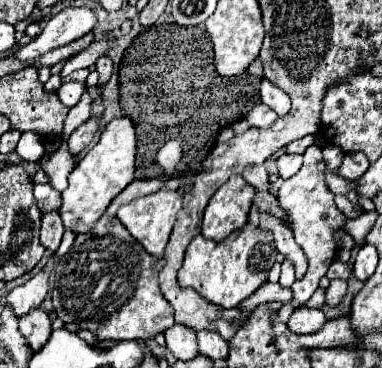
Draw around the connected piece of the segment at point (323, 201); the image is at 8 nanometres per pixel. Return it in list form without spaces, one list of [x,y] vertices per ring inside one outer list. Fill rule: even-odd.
[[[311,146],[305,154],[303,154],[303,166],[301,170],[291,176],[289,180],[285,180],[285,184],[279,188],[279,206],[287,212],[289,222],[291,222],[291,230],[295,234],[297,244],[303,248],[307,260],[309,260],[309,272],[305,274],[305,278],[297,280],[295,284],[319,284],[317,278],[321,278],[321,272],[327,270],[329,266],[329,258],[333,262],[335,254],[337,254],[337,242],[335,242],[335,232],[345,228],[347,218],[343,216],[343,212],[335,206],[333,202],[333,192],[329,190],[327,182],[325,182],[325,162],[323,162],[323,154],[319,146]],[[319,256],[325,256],[325,260],[321,260]],[[319,272],[319,276],[317,276]]]

